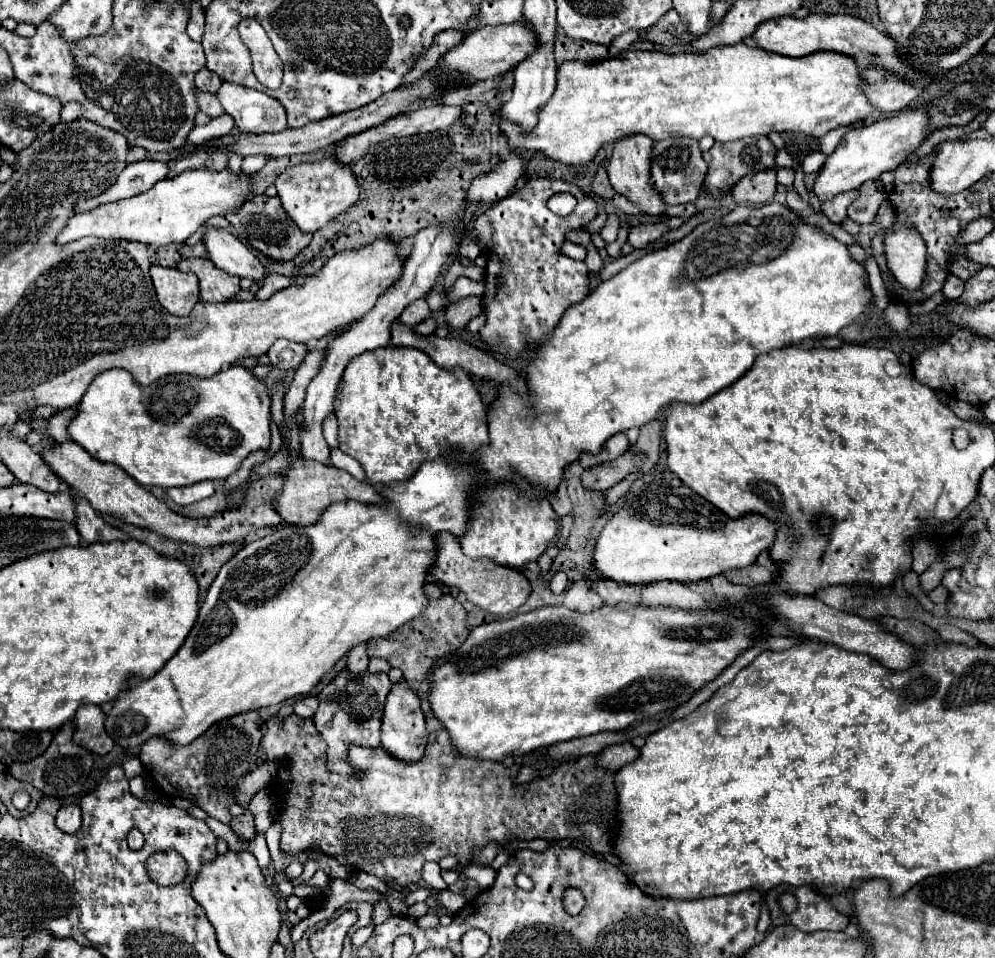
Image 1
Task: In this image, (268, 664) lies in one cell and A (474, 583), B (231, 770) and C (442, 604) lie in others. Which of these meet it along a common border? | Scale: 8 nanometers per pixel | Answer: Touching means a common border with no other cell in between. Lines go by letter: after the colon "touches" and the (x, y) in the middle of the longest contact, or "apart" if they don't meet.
A: touches (434, 545)
B: touches (199, 735)
C: touches (401, 625)

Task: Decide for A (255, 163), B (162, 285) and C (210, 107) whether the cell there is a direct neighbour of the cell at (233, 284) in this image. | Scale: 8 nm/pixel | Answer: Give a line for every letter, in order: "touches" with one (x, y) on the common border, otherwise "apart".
A: apart
B: touches (195, 276)
C: apart

